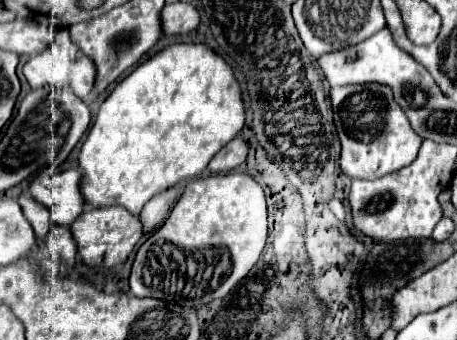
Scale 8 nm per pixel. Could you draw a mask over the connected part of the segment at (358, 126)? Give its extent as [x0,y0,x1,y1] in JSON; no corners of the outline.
[330,83,422,179]

